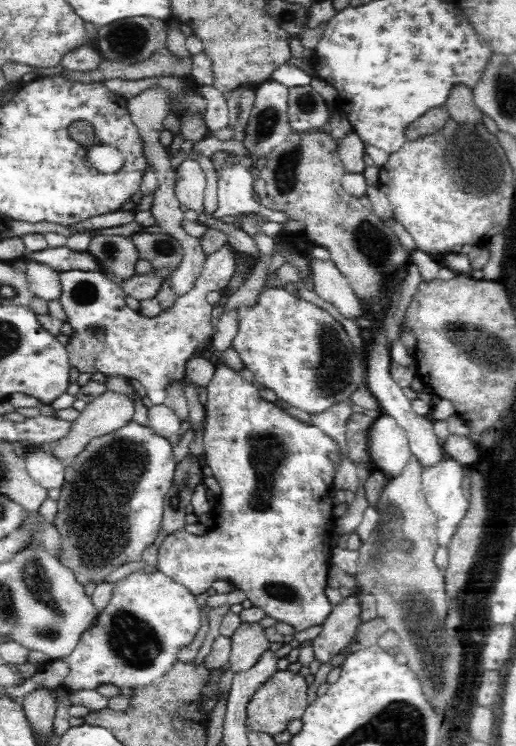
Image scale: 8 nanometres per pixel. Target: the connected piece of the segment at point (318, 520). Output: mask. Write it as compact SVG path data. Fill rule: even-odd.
M218 364L214 376L210 379L206 388L208 389L208 402L204 438L206 451L205 464L212 469L212 476L216 478L221 486L222 494L220 499L222 499L224 510L222 512L214 512L215 523L212 528L208 529L208 533L203 536L188 534L184 530L168 534L158 549L157 567L168 578L188 587L195 595L206 591L215 580L229 580L236 589L240 589L246 594L253 606L261 608L266 617L274 619L277 623L287 624L292 628L293 634L306 632L306 630L316 628L316 626L324 626L324 622L330 616L334 605L328 600L328 596L326 596L329 578L328 569L332 564L330 553L332 546L330 540L334 535L336 517L336 514L330 507L332 506L332 501L330 501L329 497L335 470L340 465L340 447L333 438L326 436L318 427L306 425L291 417L284 410L277 408L274 404L264 401L259 395L258 390L252 384L244 381L239 373L230 367L227 368L224 365Z

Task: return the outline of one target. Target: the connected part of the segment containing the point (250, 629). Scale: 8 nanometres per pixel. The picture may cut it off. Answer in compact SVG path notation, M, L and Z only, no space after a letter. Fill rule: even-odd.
M242 624L231 638L230 672L234 676L253 669L265 653L270 652L270 639L259 624Z

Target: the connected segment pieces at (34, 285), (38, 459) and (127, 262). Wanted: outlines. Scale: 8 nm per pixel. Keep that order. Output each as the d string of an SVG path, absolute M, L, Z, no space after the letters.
M28 262L26 278L29 291L44 302L60 302L62 285L59 272L36 262Z
M39 451L33 453L27 460L27 472L30 478L44 490L60 490L65 482L65 469L58 459Z
M90 236L87 254L92 257L100 274L112 282L120 284L136 276L136 262L140 258L140 251L131 236Z

